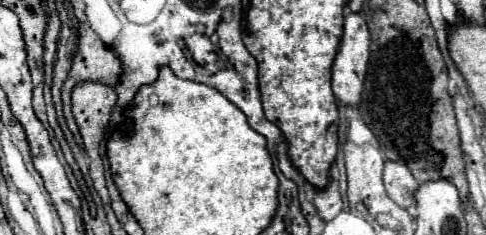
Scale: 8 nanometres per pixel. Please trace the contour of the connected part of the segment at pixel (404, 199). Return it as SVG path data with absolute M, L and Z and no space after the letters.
M387 161L385 171L383 171L383 183L387 189L387 195L401 205L403 209L409 209L415 205L415 191L419 189L419 183L411 175L405 163L395 163Z

